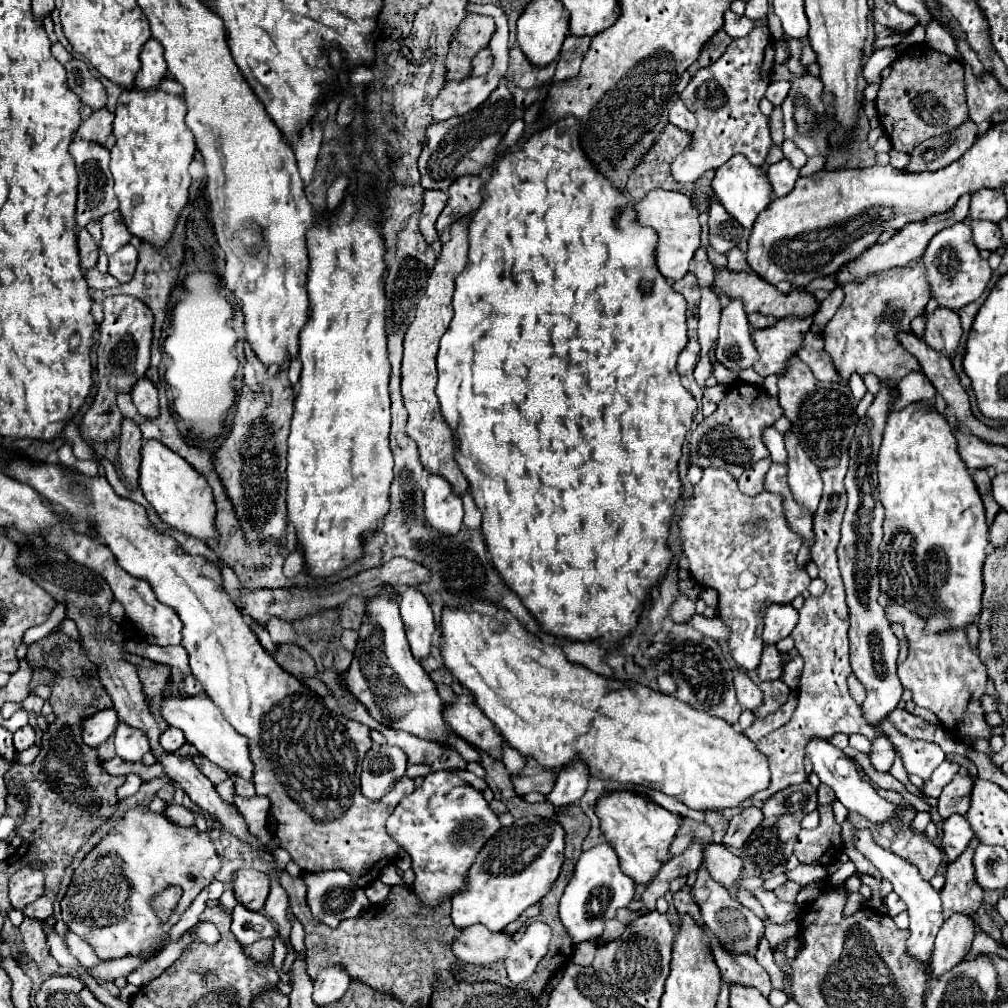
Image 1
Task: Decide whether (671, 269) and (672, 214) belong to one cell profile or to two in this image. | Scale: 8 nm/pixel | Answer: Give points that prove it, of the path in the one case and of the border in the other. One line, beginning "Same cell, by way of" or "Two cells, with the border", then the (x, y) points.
Same cell, by way of (676, 234)

